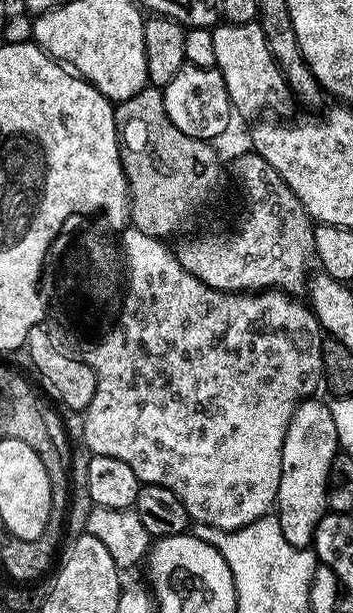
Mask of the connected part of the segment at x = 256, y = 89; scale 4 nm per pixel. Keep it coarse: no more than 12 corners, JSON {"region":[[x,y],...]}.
{"region":[[260,22],[212,28],[239,116],[290,98]]}

